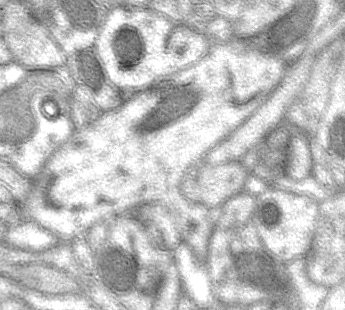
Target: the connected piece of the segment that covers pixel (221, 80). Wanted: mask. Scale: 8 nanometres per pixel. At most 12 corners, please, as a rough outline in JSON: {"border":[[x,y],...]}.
{"border":[[211,44],[74,131],[20,206],[60,242],[160,203],[206,261],[180,182],[279,85]]}

